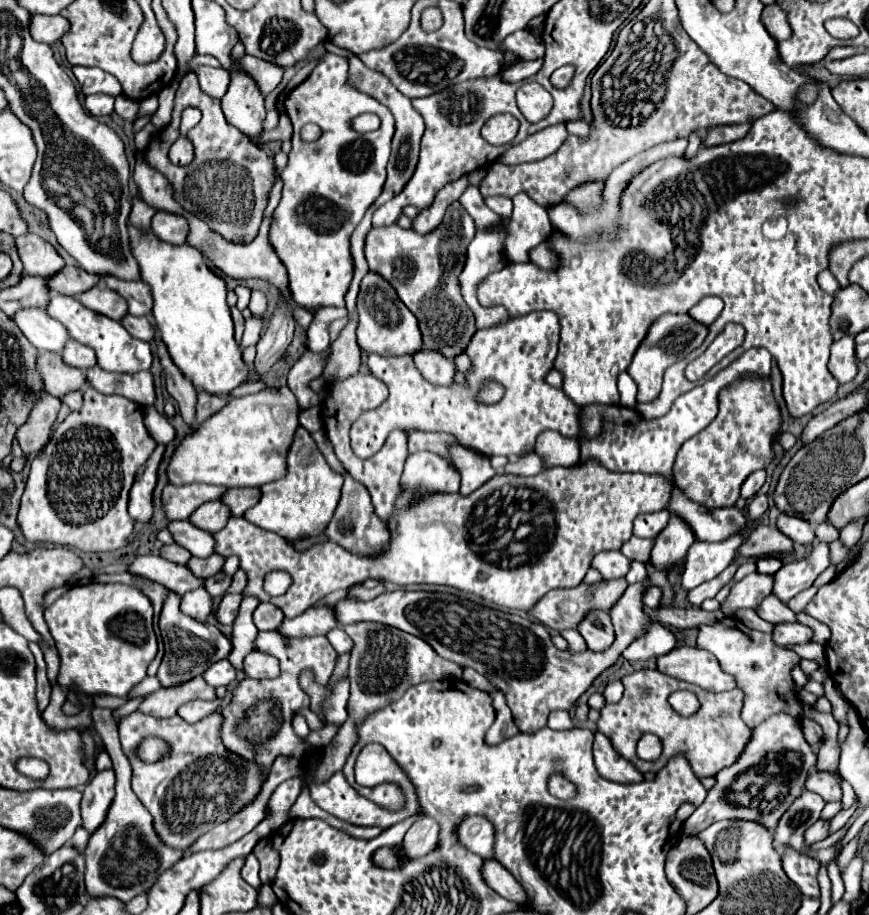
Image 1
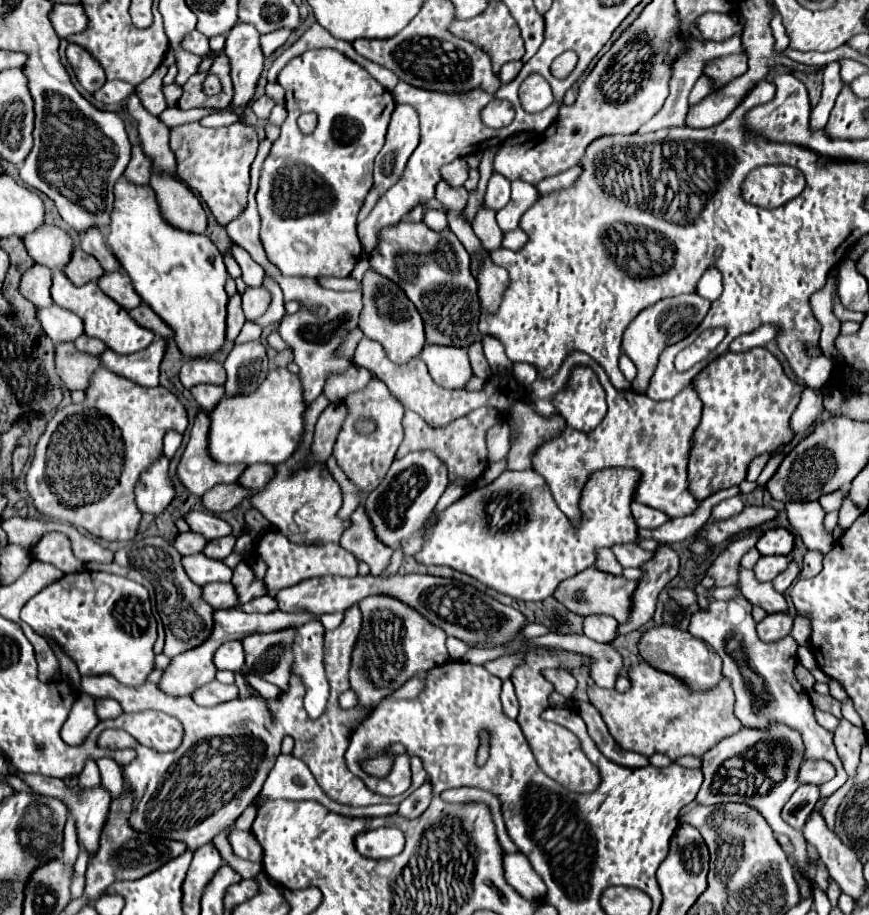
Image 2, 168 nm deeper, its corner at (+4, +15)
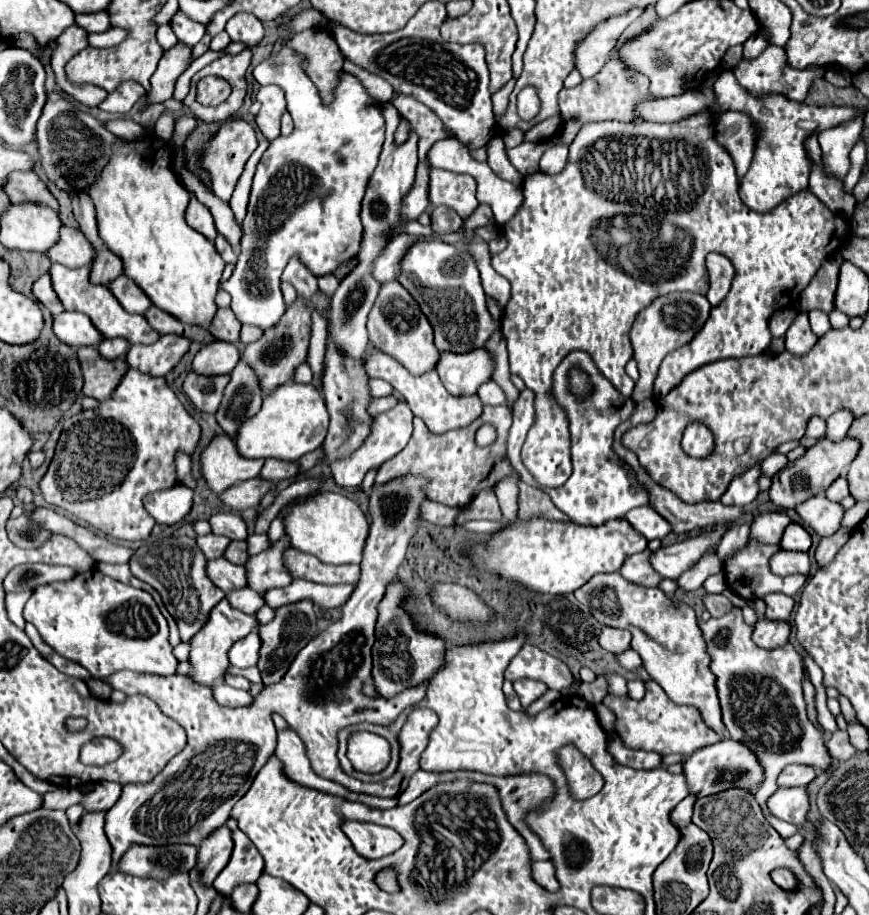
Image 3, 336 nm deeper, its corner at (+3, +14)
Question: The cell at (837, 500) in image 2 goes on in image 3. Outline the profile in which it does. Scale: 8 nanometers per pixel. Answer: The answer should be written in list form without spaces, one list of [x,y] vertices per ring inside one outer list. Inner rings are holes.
[[[845,476],[837,478],[837,482],[833,482],[833,484],[825,490],[825,496],[827,496],[831,502],[841,502],[843,498],[847,498],[847,496],[849,496],[849,490],[847,490]]]

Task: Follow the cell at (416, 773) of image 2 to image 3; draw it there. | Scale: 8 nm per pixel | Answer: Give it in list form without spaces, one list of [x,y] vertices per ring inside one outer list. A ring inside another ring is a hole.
[[[405,474],[395,480],[389,480],[385,484],[375,484],[369,492],[369,514],[371,514],[371,526],[369,526],[369,536],[365,540],[363,548],[363,562],[361,562],[361,580],[355,586],[355,592],[343,606],[343,616],[337,620],[339,624],[327,626],[323,632],[319,632],[293,660],[291,668],[283,676],[281,682],[271,684],[263,688],[259,696],[255,696],[251,706],[245,708],[225,708],[217,706],[211,696],[211,688],[197,686],[195,682],[189,682],[187,676],[151,676],[151,674],[133,674],[129,670],[115,672],[103,682],[107,682],[113,690],[121,690],[125,696],[135,696],[143,694],[151,698],[163,714],[179,722],[185,732],[187,732],[187,746],[167,762],[167,766],[151,780],[145,784],[127,784],[123,788],[121,798],[115,802],[115,806],[107,812],[105,818],[105,834],[113,846],[113,866],[111,870],[117,868],[117,858],[133,844],[151,844],[151,846],[165,846],[165,844],[193,844],[199,846],[213,830],[221,828],[227,824],[231,808],[239,798],[243,798],[253,784],[255,776],[259,770],[269,762],[269,758],[275,754],[275,728],[273,728],[273,714],[279,714],[287,720],[287,724],[297,732],[297,736],[303,740],[307,758],[311,760],[313,770],[327,780],[333,780],[351,792],[361,792],[369,796],[381,796],[381,798],[397,798],[409,784],[411,776],[419,770],[419,760],[423,750],[427,748],[427,738],[411,738],[411,736],[399,736],[401,742],[401,762],[397,772],[381,782],[381,784],[365,784],[355,780],[353,776],[347,776],[337,760],[337,734],[341,728],[347,724],[357,724],[357,722],[371,722],[371,724],[389,724],[393,722],[405,708],[419,704],[425,698],[429,682],[423,682],[415,688],[403,690],[403,694],[395,698],[367,698],[361,694],[361,686],[369,680],[369,670],[371,670],[371,646],[373,646],[373,636],[375,636],[375,620],[377,620],[377,604],[381,602],[385,594],[385,586],[389,580],[395,578],[399,564],[405,558],[405,550],[409,546],[409,540],[419,528],[421,520],[421,504],[427,498],[425,496],[425,484],[429,480],[423,478],[421,474]]]

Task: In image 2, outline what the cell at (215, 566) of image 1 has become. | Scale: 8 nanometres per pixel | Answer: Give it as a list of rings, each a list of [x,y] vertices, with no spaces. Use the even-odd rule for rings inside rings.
[[[228,535],[228,537],[222,537],[222,539],[210,541],[204,549],[204,555],[210,557],[210,559],[226,559],[232,553],[234,543],[236,543],[236,535]]]

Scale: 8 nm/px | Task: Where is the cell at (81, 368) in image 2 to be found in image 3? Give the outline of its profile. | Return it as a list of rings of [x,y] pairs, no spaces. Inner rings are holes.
[[[89,346],[79,348],[77,358],[83,372],[83,394],[99,402],[107,400],[127,370],[125,360],[105,360],[97,354],[97,348]]]

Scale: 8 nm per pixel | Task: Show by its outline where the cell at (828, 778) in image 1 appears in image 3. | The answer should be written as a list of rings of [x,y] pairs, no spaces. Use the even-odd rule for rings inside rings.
[[[787,766],[783,770],[783,774],[779,776],[777,784],[781,788],[785,788],[785,786],[807,786],[815,778],[817,778],[817,772],[811,766]]]

